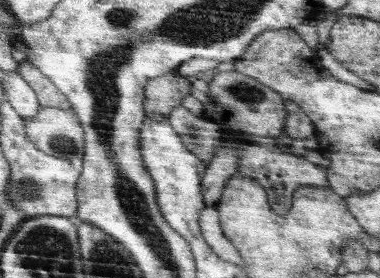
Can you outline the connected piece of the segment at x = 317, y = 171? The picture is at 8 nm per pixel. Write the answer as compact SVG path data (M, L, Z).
M255 142L242 143L238 146L238 173L256 179L264 191L270 207L277 213L286 214L290 210L293 192L298 187L312 185L314 187L328 187L329 183L325 170L312 162L294 155L294 152L269 150Z

